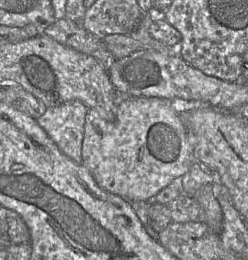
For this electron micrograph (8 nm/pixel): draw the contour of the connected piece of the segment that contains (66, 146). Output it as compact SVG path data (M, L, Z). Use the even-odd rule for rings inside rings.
M78 100L49 107L36 119L60 151L77 164L82 164L82 143L88 108Z

